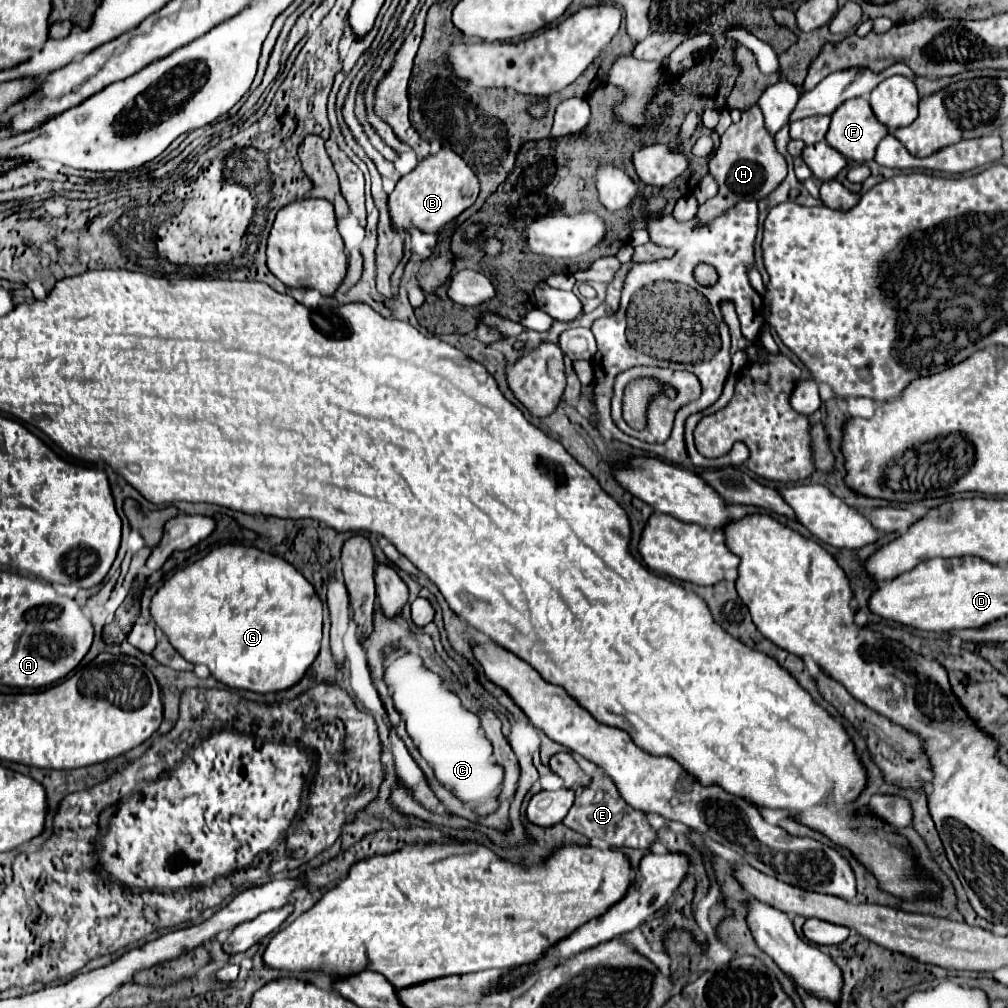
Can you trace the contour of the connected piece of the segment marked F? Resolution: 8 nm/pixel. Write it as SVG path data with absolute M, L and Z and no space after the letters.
M852 98L852 100L846 100L844 104L840 104L840 108L836 108L836 112L832 114L826 142L848 160L868 162L874 158L876 146L886 134L888 134L888 128L876 120L876 116L870 108L870 102L866 98Z

